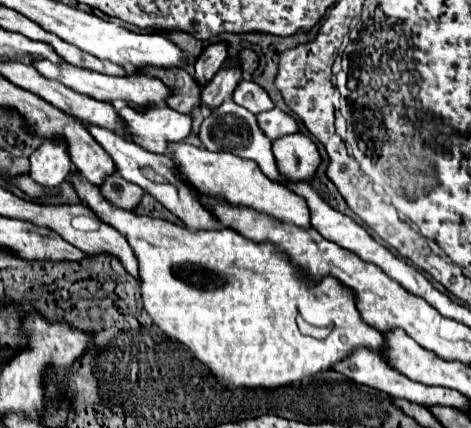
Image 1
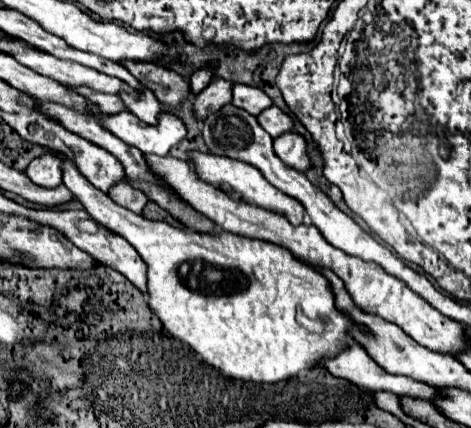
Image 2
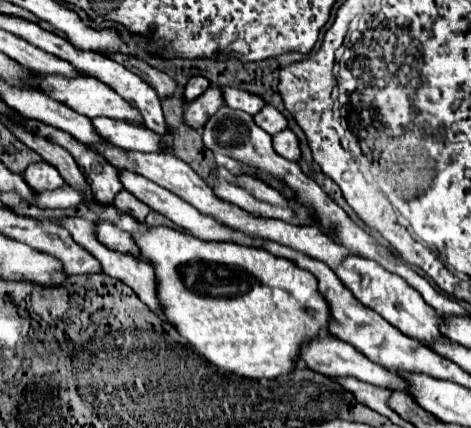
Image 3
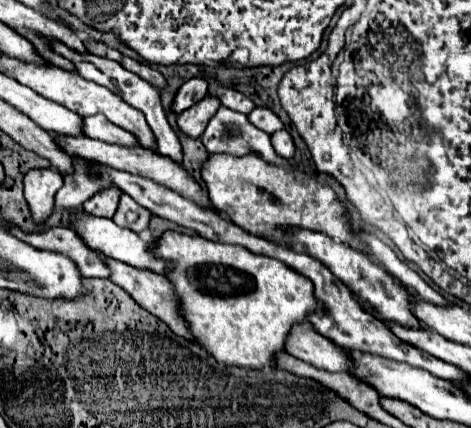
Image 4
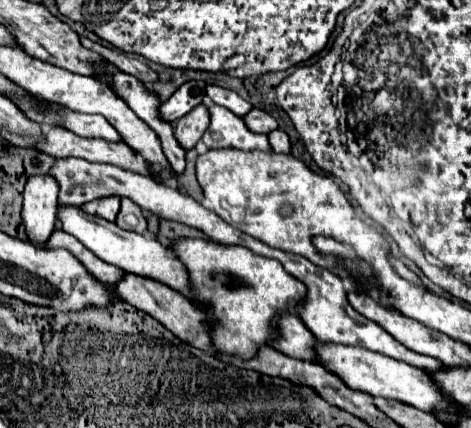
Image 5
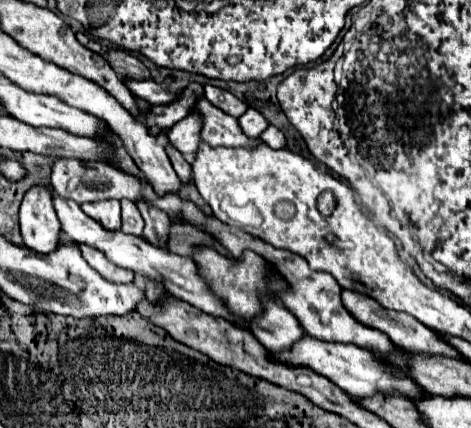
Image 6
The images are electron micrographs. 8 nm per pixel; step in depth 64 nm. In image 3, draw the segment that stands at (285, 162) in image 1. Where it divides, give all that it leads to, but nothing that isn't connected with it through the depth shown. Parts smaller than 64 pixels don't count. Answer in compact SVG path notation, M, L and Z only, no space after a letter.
M282 130L278 132L276 136L272 136L272 144L274 144L274 150L284 156L286 160L292 160L296 162L300 158L300 146L298 146L298 140L294 136L292 130Z

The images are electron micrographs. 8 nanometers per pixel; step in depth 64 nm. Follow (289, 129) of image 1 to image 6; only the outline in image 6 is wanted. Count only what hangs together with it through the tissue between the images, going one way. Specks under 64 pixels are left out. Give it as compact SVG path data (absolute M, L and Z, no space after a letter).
M248 108L240 118L238 118L238 124L240 124L240 130L248 136L248 138L258 138L266 128L268 128L268 122L266 118L254 110L254 108Z

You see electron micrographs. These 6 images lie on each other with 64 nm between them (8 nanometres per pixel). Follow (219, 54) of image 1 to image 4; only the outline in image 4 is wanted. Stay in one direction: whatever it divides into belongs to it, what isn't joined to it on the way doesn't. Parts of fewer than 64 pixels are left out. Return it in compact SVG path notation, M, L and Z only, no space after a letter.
M192 78L192 80L184 82L184 84L178 88L170 110L172 110L174 114L180 114L180 112L184 112L186 108L194 106L198 100L202 100L206 94L208 94L208 84L206 84L202 78Z

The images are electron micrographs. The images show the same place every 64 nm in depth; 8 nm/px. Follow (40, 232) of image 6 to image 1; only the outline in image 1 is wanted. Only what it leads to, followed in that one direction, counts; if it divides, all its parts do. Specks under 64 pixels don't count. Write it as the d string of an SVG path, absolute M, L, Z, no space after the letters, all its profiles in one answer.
M46 140L32 156L30 156L30 172L28 176L48 188L60 186L72 168L70 156L66 152L64 142Z

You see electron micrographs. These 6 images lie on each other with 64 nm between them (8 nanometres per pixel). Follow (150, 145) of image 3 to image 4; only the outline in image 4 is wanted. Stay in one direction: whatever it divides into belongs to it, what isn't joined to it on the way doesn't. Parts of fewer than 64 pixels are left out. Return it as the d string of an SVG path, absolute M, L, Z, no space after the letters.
M88 116L84 118L84 136L98 138L108 144L120 144L120 146L138 146L136 138L122 130L120 126L114 126L112 122L104 120L104 116Z

